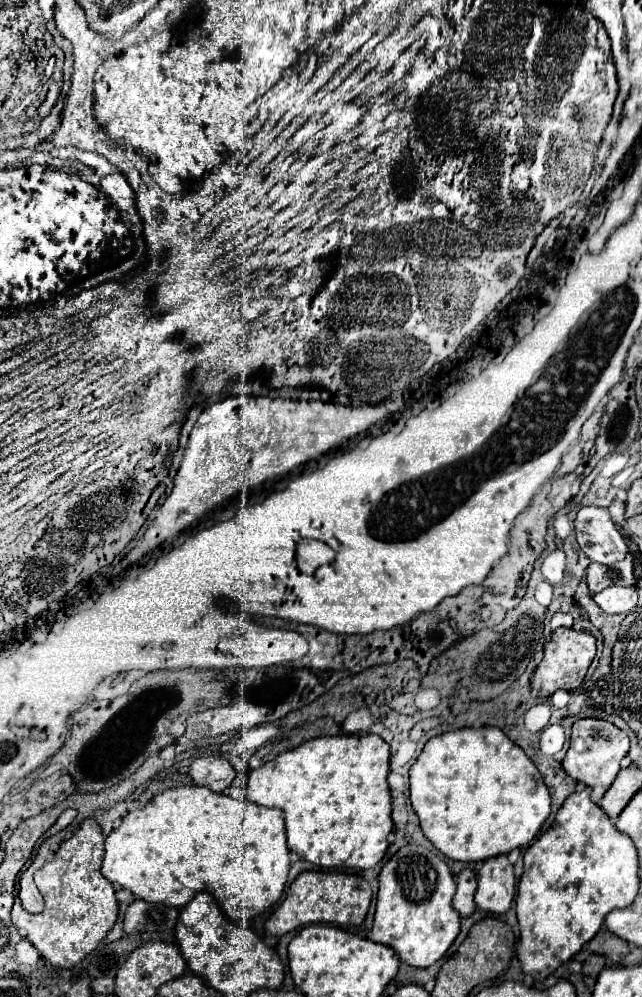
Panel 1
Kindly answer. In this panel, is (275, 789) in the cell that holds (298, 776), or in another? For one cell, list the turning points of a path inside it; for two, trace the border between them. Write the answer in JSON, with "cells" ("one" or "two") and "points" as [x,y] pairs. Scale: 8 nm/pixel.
{"cells":"one","points":[[285,781]]}

